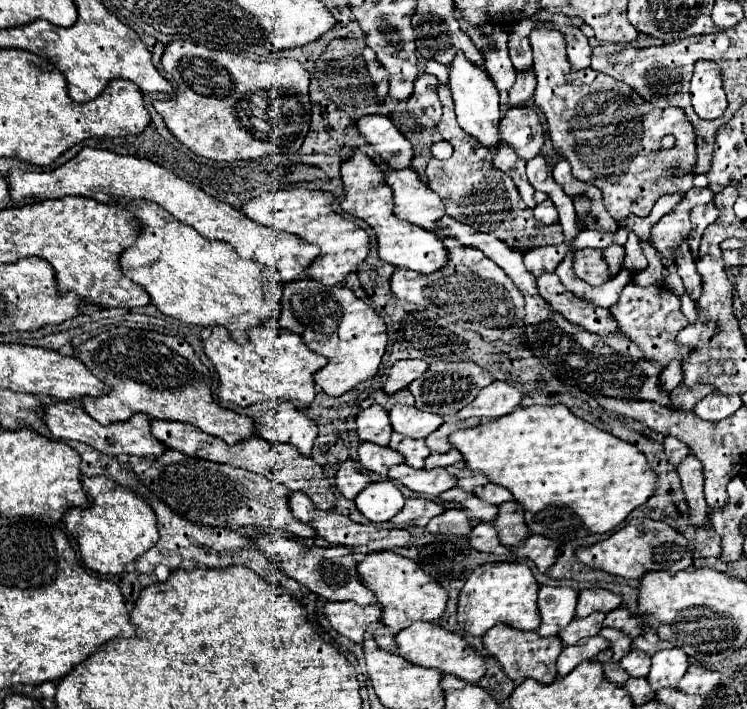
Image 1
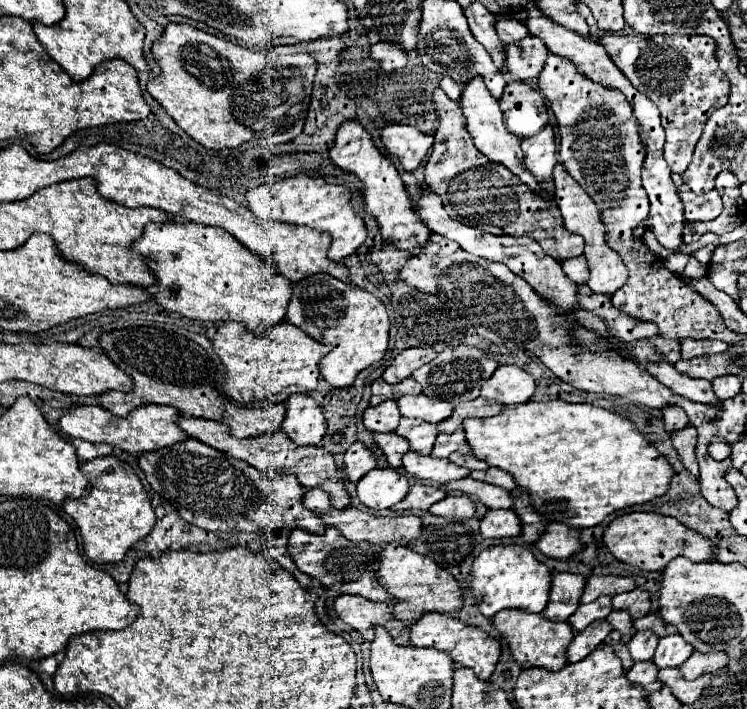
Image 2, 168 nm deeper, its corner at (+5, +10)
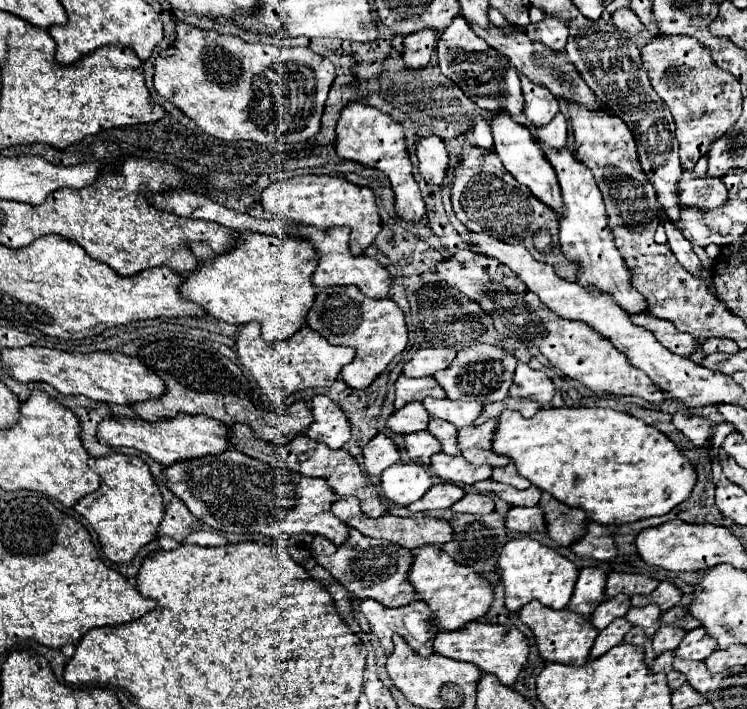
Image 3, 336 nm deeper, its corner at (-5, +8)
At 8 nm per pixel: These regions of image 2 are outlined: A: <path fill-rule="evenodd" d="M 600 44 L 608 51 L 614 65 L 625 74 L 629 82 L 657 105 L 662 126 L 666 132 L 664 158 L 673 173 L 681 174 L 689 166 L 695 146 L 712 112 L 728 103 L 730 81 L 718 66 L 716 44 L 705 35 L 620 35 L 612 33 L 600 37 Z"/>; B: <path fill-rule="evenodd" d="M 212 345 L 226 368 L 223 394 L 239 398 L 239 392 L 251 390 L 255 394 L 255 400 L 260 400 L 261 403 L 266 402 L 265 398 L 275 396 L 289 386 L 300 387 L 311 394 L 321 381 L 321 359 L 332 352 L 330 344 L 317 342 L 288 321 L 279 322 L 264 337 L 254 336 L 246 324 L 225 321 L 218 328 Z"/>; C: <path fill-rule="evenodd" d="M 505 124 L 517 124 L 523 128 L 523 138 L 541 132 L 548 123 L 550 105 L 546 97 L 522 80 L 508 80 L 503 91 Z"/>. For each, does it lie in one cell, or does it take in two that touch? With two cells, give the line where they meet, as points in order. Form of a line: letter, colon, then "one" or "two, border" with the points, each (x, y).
A: one
B: one
C: one

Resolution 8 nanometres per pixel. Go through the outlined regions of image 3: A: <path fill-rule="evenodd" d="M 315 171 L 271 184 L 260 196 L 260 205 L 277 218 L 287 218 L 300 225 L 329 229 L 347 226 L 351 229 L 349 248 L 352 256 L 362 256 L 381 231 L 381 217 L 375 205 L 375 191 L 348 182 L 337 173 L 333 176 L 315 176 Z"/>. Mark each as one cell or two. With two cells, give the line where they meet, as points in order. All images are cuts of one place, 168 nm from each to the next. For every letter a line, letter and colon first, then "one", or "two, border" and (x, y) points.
A: one

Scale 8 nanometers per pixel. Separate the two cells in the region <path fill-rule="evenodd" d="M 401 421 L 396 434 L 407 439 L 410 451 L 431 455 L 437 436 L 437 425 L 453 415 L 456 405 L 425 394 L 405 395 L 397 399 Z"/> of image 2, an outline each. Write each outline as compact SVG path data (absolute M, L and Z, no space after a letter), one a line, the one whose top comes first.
M422 393L405 395L397 399L397 403L402 417L419 418L435 424L447 421L456 407L442 398L429 398Z
M402 417L396 434L407 439L410 451L431 455L437 436L440 434L437 425L419 418Z

